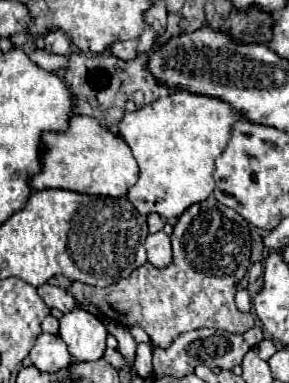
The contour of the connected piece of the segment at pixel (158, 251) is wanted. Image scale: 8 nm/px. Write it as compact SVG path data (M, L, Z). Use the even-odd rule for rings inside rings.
M164 231L150 233L146 237L146 251L148 261L154 267L166 267L172 261L172 249L170 249L170 237Z

